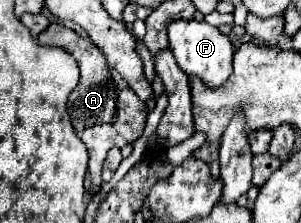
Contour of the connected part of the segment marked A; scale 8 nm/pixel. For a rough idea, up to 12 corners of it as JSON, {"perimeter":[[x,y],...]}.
{"perimeter":[[50,24],[38,42],[70,52],[80,82],[68,114],[82,128],[110,122],[116,84],[102,50]]}

